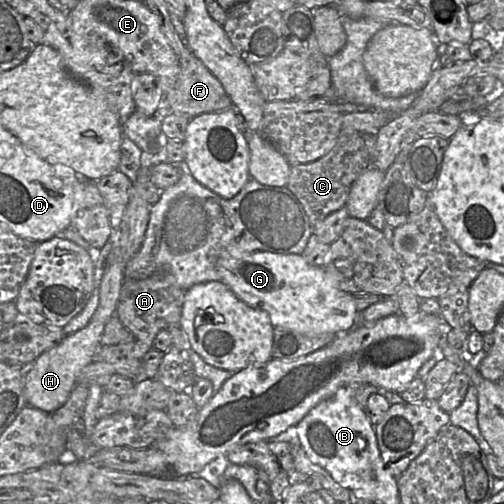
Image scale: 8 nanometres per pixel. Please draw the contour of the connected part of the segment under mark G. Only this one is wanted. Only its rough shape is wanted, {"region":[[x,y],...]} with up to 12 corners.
{"region":[[301,254],[219,258],[220,281],[274,328],[358,325],[354,295]]}

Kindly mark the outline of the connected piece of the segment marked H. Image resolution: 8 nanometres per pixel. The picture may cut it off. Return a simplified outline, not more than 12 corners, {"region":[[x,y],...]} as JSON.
{"region":[[119,228],[89,324],[25,370],[27,405],[52,414],[102,347],[125,280]]}

